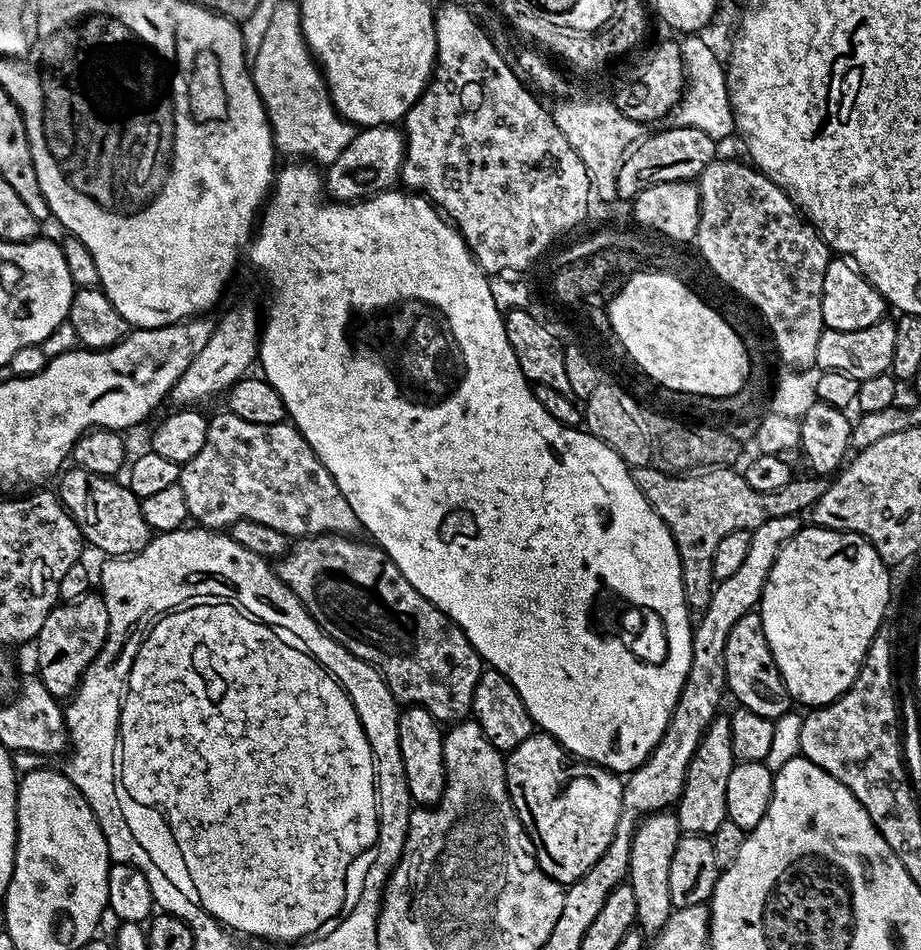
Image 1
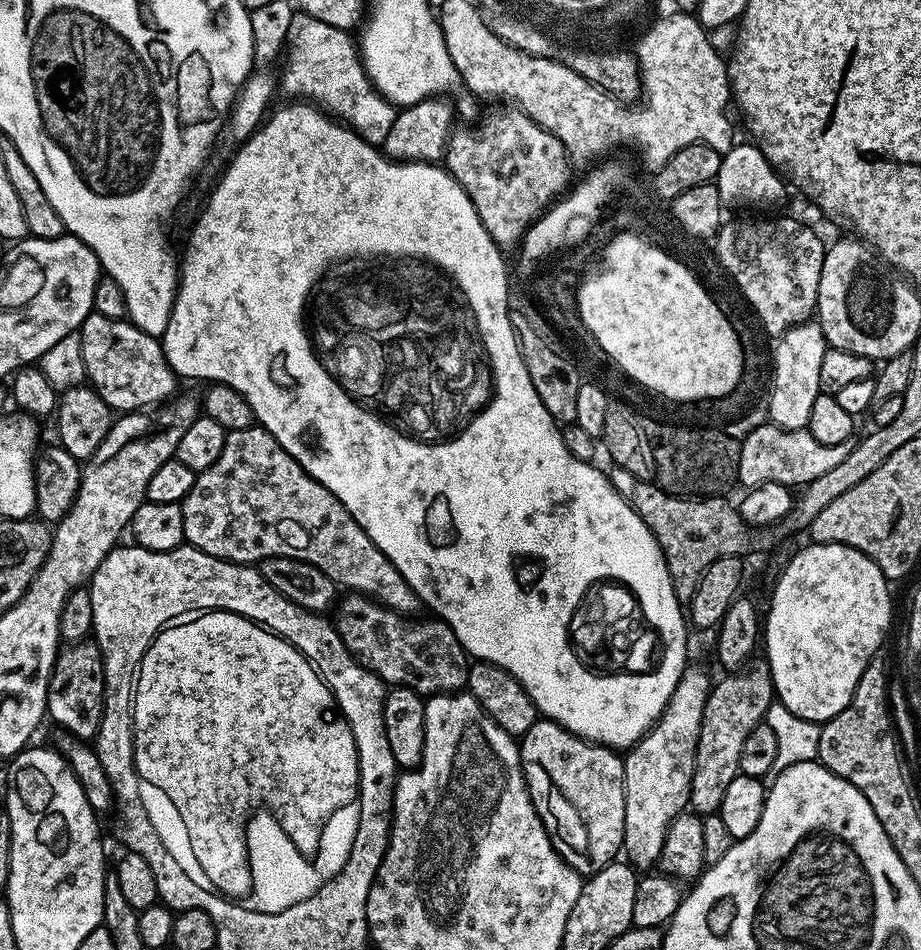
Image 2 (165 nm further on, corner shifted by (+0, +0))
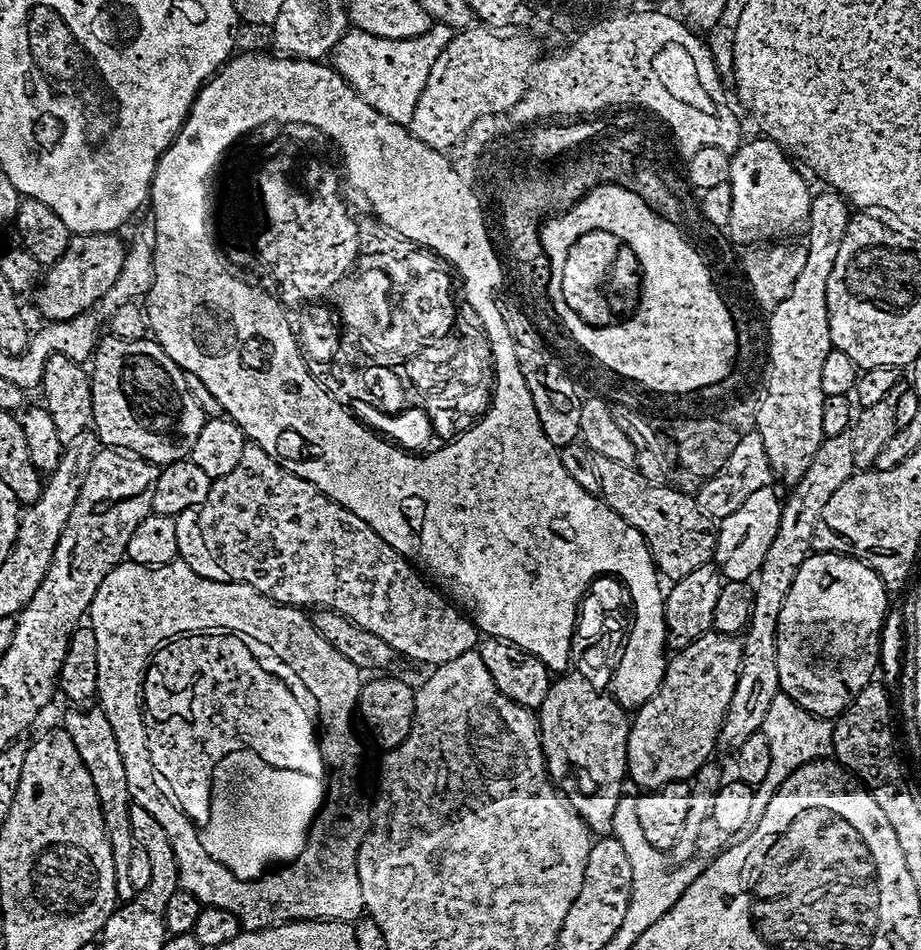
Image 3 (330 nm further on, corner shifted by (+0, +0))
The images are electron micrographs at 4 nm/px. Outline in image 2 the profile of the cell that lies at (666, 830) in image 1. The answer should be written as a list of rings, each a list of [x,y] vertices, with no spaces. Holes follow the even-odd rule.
[[[689,662],[684,665],[684,673],[682,678],[678,682],[678,686],[674,690],[674,694],[670,698],[670,702],[664,707],[664,714],[659,720],[653,724],[652,728],[638,741],[633,744],[631,748],[627,749],[626,755],[623,757],[624,762],[624,843],[622,845],[623,851],[628,851],[627,859],[631,861],[633,865],[646,868],[644,870],[651,869],[653,865],[657,863],[662,854],[662,842],[666,840],[666,830],[670,826],[670,822],[677,814],[685,811],[689,807],[690,801],[688,795],[690,794],[690,786],[692,785],[692,779],[694,778],[694,758],[696,757],[696,751],[698,750],[698,734],[700,733],[700,723],[702,722],[702,710],[706,710],[706,698],[709,692],[712,690],[714,680],[713,677],[708,677],[708,668],[704,664],[695,664],[695,662]]]

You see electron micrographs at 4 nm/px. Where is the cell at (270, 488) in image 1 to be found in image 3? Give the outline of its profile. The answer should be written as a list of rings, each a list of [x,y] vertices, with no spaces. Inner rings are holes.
[[[251,442],[245,443],[242,450],[242,458],[230,474],[222,474],[222,478],[212,481],[210,494],[206,494],[206,502],[202,502],[196,508],[182,510],[180,516],[175,517],[176,529],[178,530],[178,556],[184,561],[194,574],[211,580],[236,580],[240,584],[249,584],[264,596],[279,604],[288,604],[295,608],[329,608],[335,612],[343,613],[348,619],[363,629],[377,634],[378,638],[390,645],[397,655],[404,655],[416,662],[435,666],[453,661],[458,655],[473,651],[480,640],[480,634],[476,626],[464,617],[433,585],[430,585],[419,574],[419,571],[400,552],[394,550],[389,544],[373,530],[364,519],[342,507],[336,500],[330,499],[324,492],[320,492],[306,478],[295,476],[290,470],[286,470],[276,461],[273,456],[266,454],[262,446]]]

